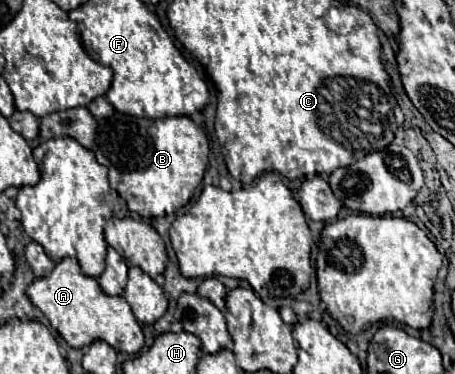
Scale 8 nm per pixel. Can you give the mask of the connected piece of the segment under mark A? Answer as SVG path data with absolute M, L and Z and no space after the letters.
M62 258L50 276L36 278L26 292L32 304L44 312L52 328L56 328L72 348L84 348L94 340L104 340L120 352L136 354L144 346L142 328L136 322L128 302L122 296L104 294L96 278L80 272L74 258Z

